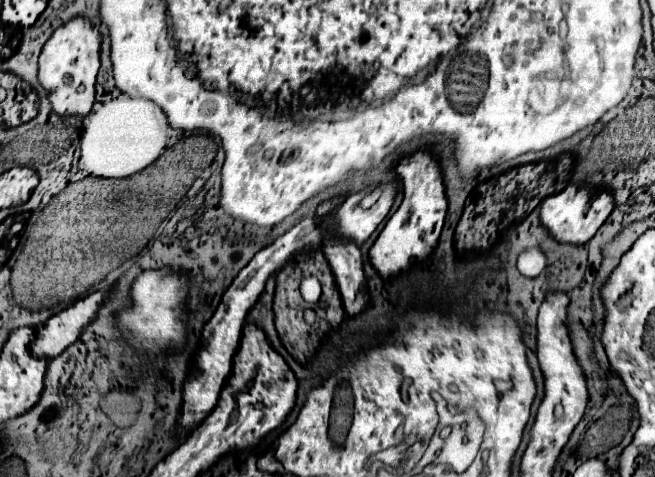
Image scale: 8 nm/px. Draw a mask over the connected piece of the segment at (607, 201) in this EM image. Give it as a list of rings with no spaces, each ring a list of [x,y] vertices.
[[[568,184],[562,192],[548,196],[540,208],[540,220],[544,226],[556,236],[556,240],[564,240],[568,244],[586,244],[598,228],[606,222],[610,212],[614,210],[614,196],[610,190],[590,190],[586,186]]]

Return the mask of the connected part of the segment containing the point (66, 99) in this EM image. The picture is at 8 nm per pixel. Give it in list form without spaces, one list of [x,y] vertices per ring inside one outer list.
[[[76,16],[54,30],[40,54],[40,82],[50,90],[52,108],[58,114],[86,116],[94,104],[94,82],[100,68],[100,32],[84,18]]]

